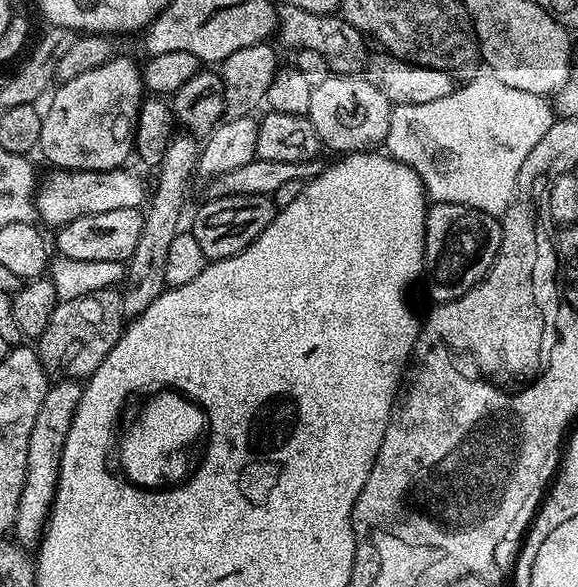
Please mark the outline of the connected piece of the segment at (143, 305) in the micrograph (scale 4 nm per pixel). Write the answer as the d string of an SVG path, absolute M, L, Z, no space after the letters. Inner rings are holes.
M178 133L167 142L164 157L156 168L158 179L152 187L140 229L140 241L136 241L136 249L132 249L132 257L125 264L124 278L120 284L122 304L127 317L144 313L156 297L167 290L164 281L164 268L168 249L172 246L172 237L180 233L178 218L182 215L184 197L188 189L188 181L195 174L198 166L199 142L188 133Z

